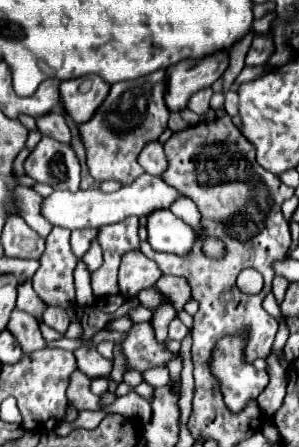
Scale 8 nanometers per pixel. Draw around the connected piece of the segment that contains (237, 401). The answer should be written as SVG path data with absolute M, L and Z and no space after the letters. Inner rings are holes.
M223 338L217 344L217 350L213 352L213 358L211 358L211 374L221 382L221 392L223 392L225 404L233 412L239 412L247 404L247 400L257 398L259 392L269 382L269 376L265 370L255 370L251 364L247 364L243 360L243 344L245 344L243 338Z

